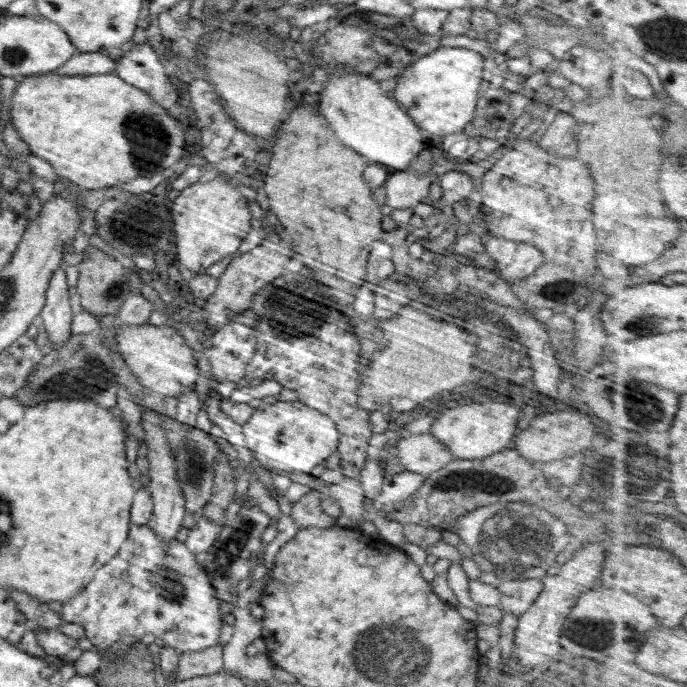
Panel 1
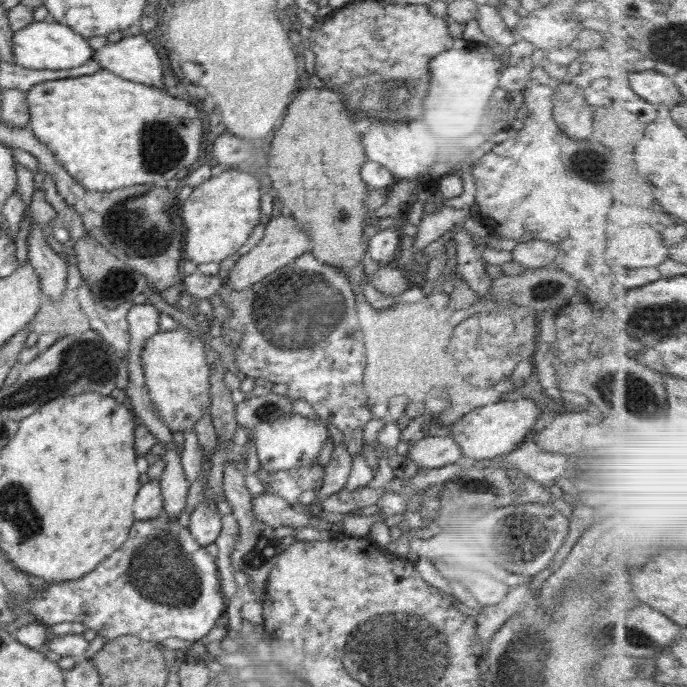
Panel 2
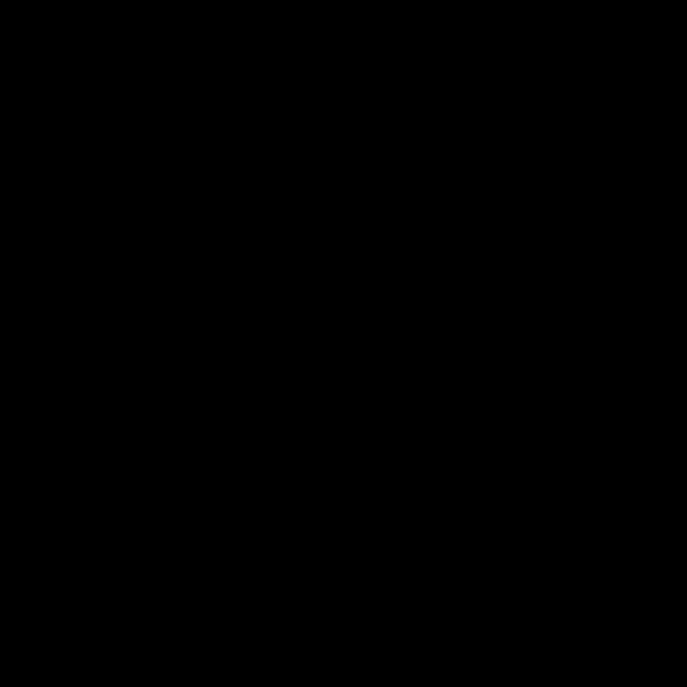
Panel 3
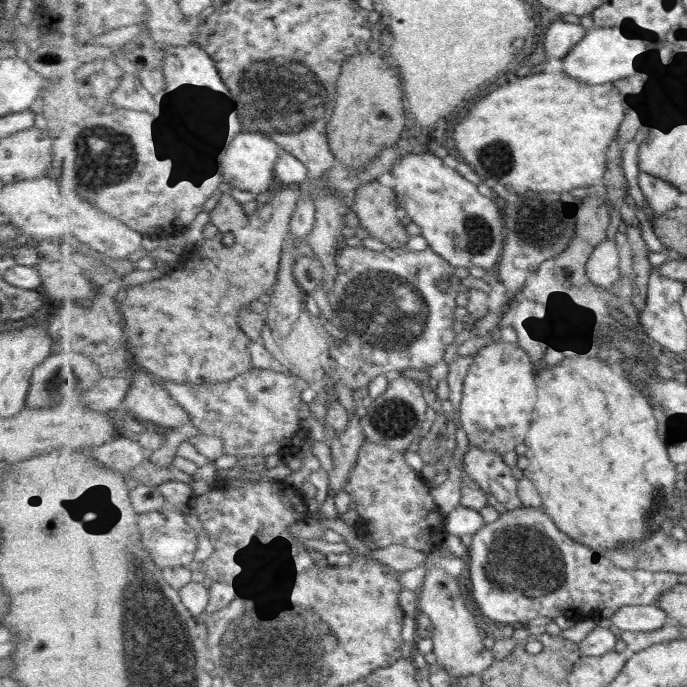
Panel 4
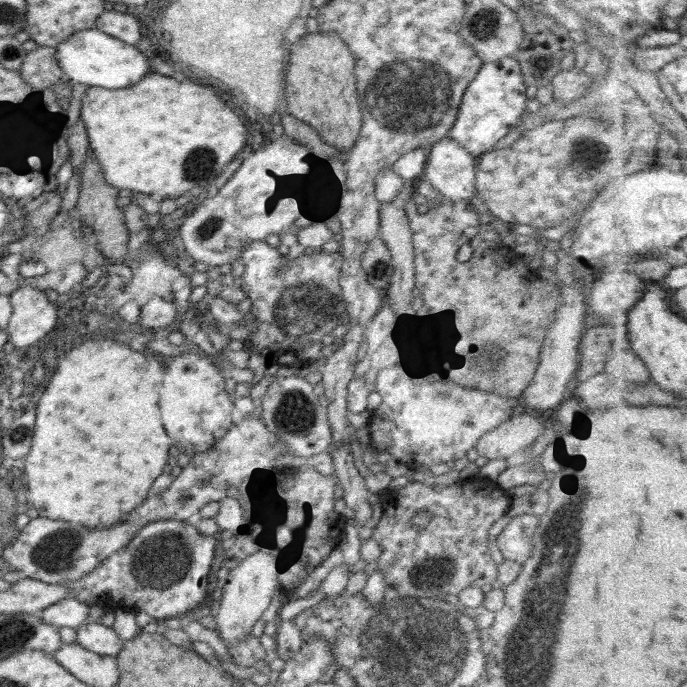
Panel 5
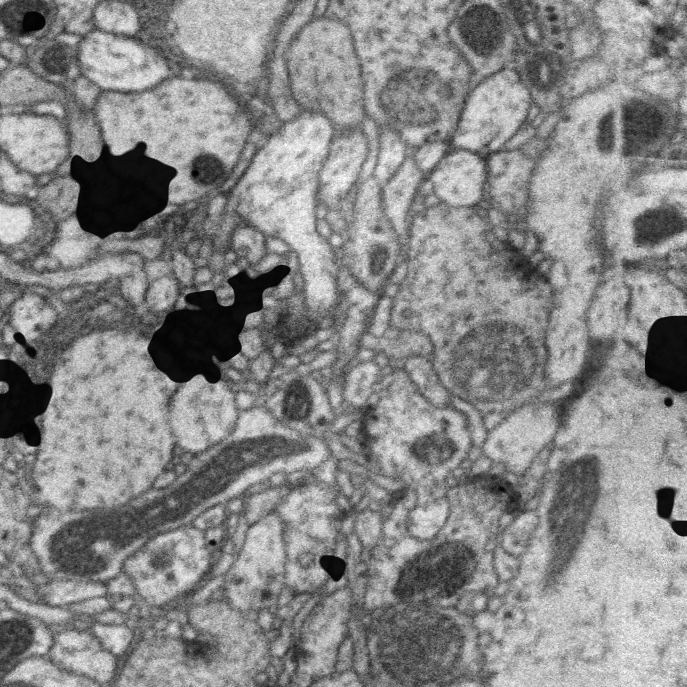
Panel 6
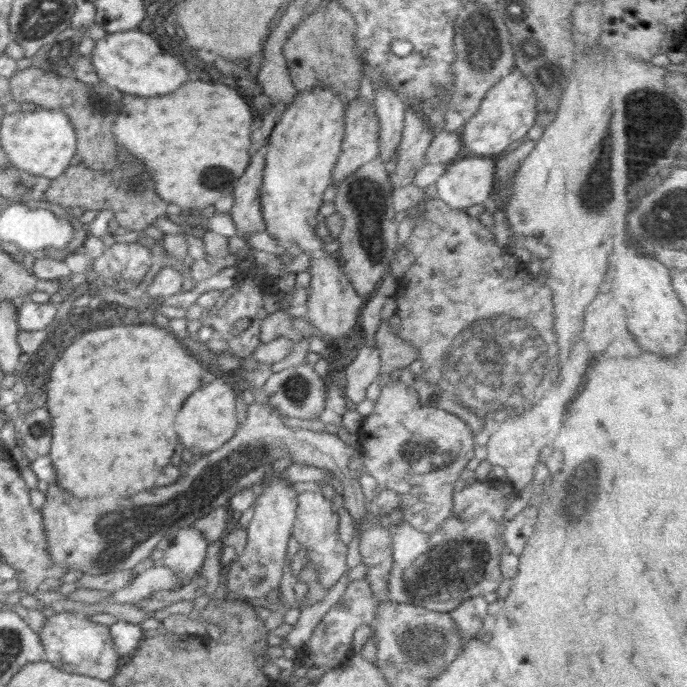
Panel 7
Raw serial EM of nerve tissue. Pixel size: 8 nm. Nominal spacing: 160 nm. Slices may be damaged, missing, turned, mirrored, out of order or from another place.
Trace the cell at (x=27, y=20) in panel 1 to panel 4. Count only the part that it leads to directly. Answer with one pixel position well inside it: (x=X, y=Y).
(x=604, y=55)

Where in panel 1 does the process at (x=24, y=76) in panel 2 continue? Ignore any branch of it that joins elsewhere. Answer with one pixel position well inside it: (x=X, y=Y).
(x=91, y=64)

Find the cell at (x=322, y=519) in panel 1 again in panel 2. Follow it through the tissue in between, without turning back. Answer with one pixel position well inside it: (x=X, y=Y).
(x=337, y=473)

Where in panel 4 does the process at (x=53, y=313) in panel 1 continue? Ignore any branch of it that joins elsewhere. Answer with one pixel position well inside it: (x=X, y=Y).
(x=661, y=196)

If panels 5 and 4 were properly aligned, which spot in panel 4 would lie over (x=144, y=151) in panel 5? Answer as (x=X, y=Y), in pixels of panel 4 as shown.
(x=542, y=151)

